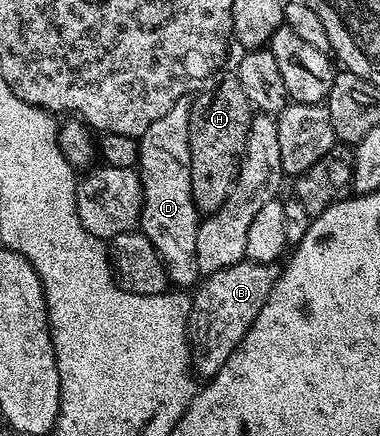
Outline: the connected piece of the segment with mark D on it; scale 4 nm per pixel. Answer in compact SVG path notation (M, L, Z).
M190 96L180 98L164 118L156 118L138 140L138 162L142 177L141 232L160 254L170 275L171 285L186 290L197 285L196 234L200 223L198 207L192 194L192 158L190 157Z

